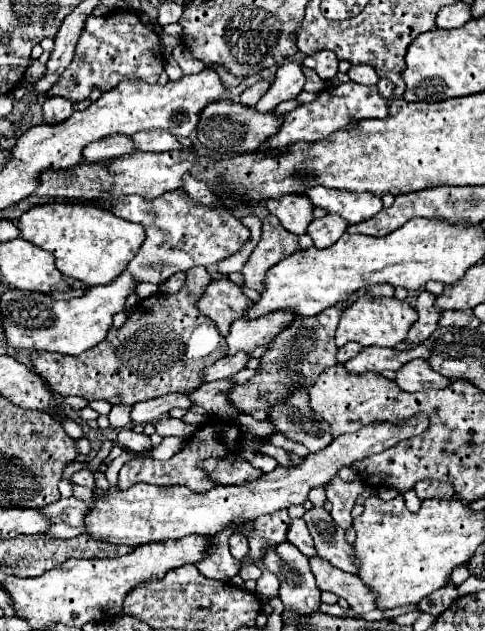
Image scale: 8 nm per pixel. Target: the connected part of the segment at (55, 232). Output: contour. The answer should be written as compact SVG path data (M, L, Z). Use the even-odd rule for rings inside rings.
M39 204L19 218L17 228L21 230L21 238L51 252L65 276L81 280L87 286L113 282L137 254L145 238L143 226L131 224L93 204Z

